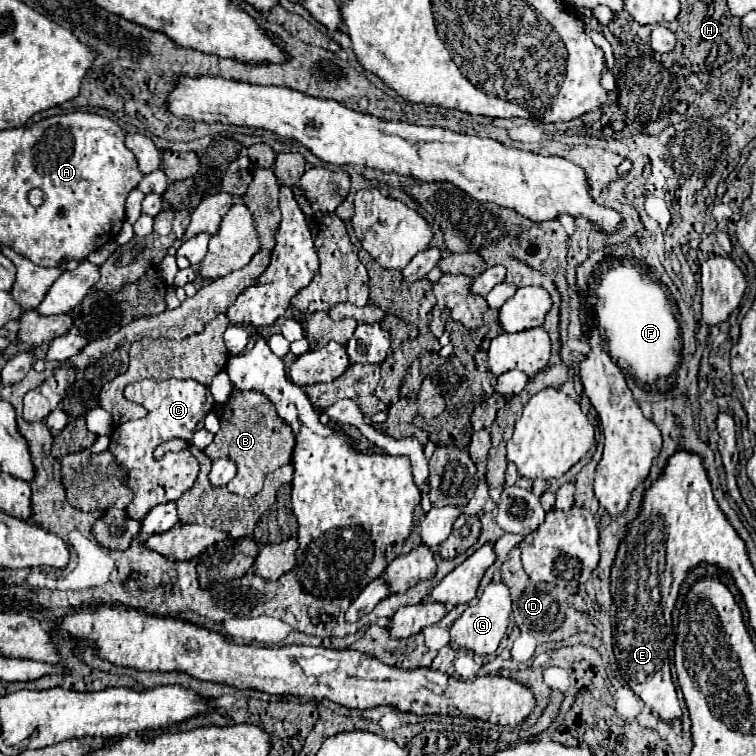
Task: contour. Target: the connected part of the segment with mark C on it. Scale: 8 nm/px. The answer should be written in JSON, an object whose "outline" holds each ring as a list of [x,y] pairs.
{"outline":[[[169,379],[169,381],[137,381],[125,387],[125,397],[141,405],[149,411],[147,417],[137,421],[127,421],[115,427],[111,435],[109,451],[113,451],[115,459],[127,469],[127,483],[135,491],[133,501],[127,505],[127,515],[131,519],[143,519],[153,507],[169,501],[177,501],[187,489],[193,487],[197,475],[199,475],[199,463],[191,455],[189,447],[183,453],[175,453],[173,457],[165,457],[157,461],[153,457],[153,451],[159,443],[181,437],[187,441],[187,445],[193,443],[193,433],[197,429],[203,429],[205,415],[213,409],[215,401],[209,391],[209,387],[191,381],[191,379]]]}

